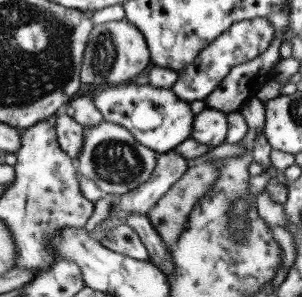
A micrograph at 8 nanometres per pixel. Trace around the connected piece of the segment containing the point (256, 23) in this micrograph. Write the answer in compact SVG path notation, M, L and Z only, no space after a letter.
M259 17L231 24L227 30L213 39L204 49L201 49L194 56L193 61L176 72L175 82L170 88L171 92L183 102L204 101L209 94L220 89L222 78L229 74L232 66L259 56L269 46L273 31L271 23Z

